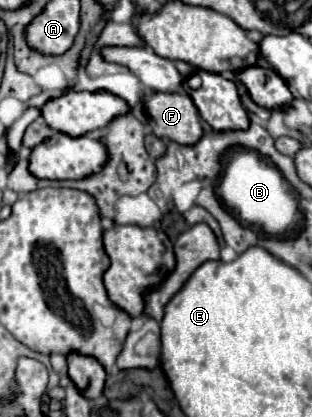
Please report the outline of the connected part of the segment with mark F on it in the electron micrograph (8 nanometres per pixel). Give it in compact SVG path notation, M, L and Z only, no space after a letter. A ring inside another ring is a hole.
M153 92L145 98L145 112L153 134L179 144L193 144L203 136L199 112L185 92Z

